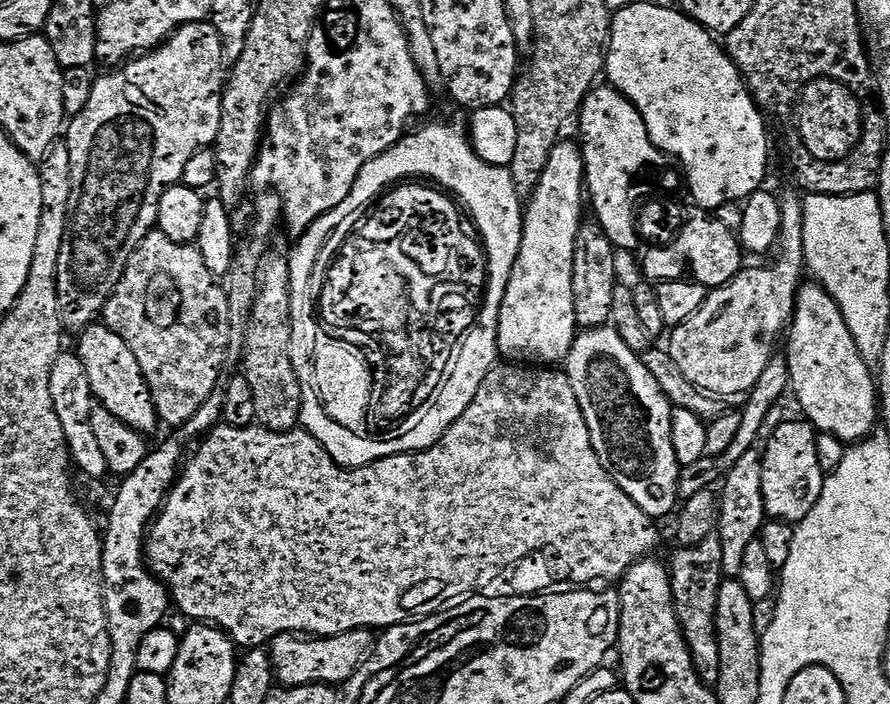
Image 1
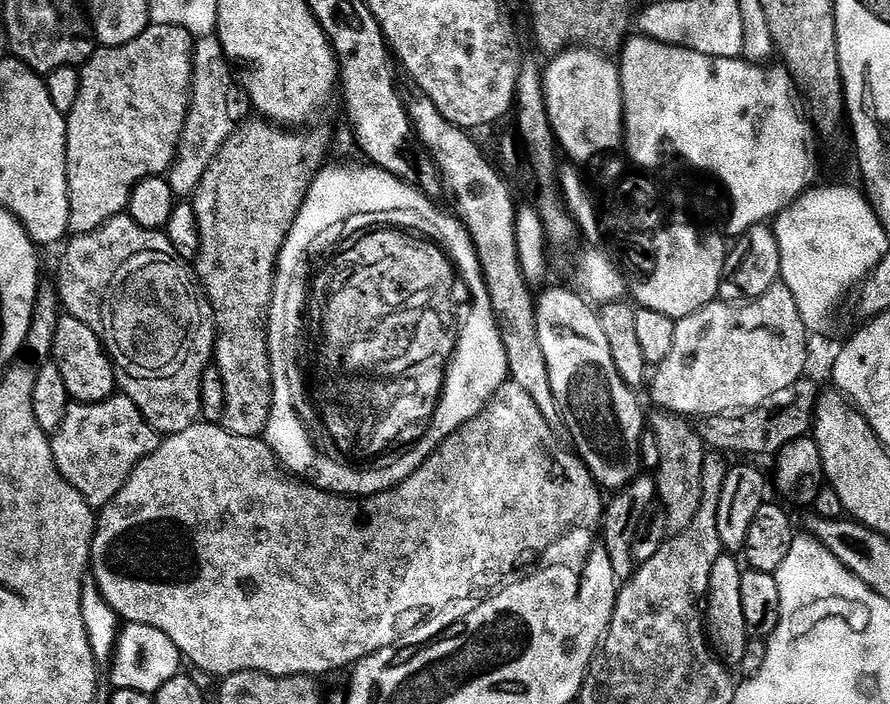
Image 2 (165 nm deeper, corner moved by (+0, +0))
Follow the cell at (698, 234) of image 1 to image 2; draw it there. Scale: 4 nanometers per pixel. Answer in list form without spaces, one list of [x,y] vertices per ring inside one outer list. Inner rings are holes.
[[[676,227],[660,234],[656,240],[656,272],[650,282],[631,293],[633,301],[641,309],[660,312],[675,320],[713,303],[719,297],[717,294],[726,276],[728,246],[723,240],[720,236],[698,240],[688,228]]]

